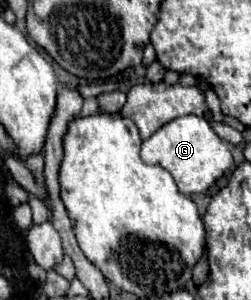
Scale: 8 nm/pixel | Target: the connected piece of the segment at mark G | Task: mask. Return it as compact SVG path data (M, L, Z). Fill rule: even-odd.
M184 115L178 117L166 125L162 125L150 139L142 141L142 161L144 163L156 163L170 171L174 177L178 189L184 195L204 193L208 191L216 179L224 175L224 171L234 163L228 143L222 141L208 121L198 115Z

